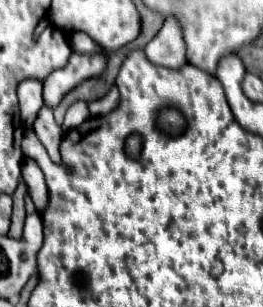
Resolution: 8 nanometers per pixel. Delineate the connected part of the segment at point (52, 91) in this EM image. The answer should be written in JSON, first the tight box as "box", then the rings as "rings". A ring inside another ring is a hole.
{"box":[44,51,108,107],"rings":[[[72,51],[68,63],[62,69],[52,71],[44,79],[44,103],[50,107],[56,107],[64,93],[86,81],[88,77],[96,77],[104,71],[104,65],[108,63],[108,53],[78,53]]]}

